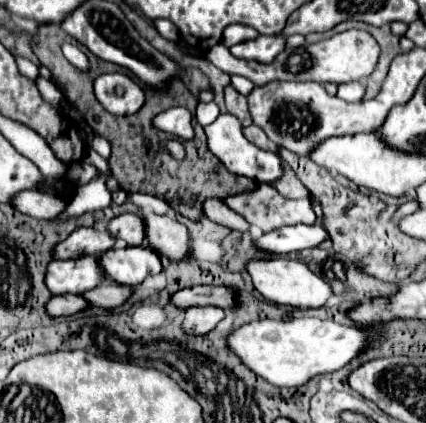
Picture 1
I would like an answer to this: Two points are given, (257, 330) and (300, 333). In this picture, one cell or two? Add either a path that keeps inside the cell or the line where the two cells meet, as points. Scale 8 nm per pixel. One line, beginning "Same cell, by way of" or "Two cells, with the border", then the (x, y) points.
Same cell, by way of (279, 328)

